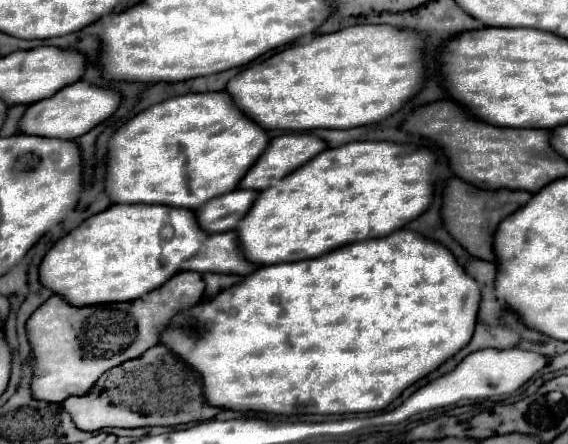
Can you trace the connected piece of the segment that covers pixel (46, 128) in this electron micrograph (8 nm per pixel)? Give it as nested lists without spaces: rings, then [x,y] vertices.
[[[78,81],[74,85],[64,87],[64,91],[52,95],[52,99],[44,99],[40,103],[30,105],[20,123],[20,131],[22,133],[32,131],[32,135],[44,135],[44,137],[78,139],[86,135],[90,129],[94,129],[98,123],[106,121],[120,105],[122,105],[122,95],[118,91],[96,87],[88,81]]]

